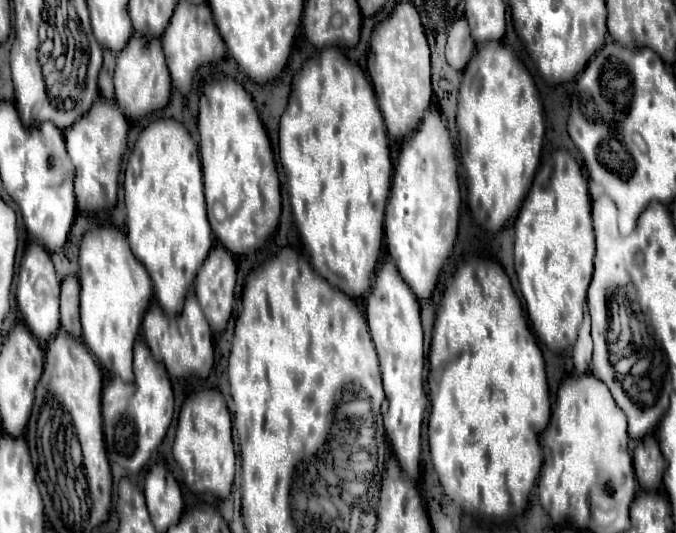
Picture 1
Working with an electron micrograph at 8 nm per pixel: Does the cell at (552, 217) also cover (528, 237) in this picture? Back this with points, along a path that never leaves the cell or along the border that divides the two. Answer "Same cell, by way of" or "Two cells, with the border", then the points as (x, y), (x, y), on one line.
Same cell, by way of (533, 239)

